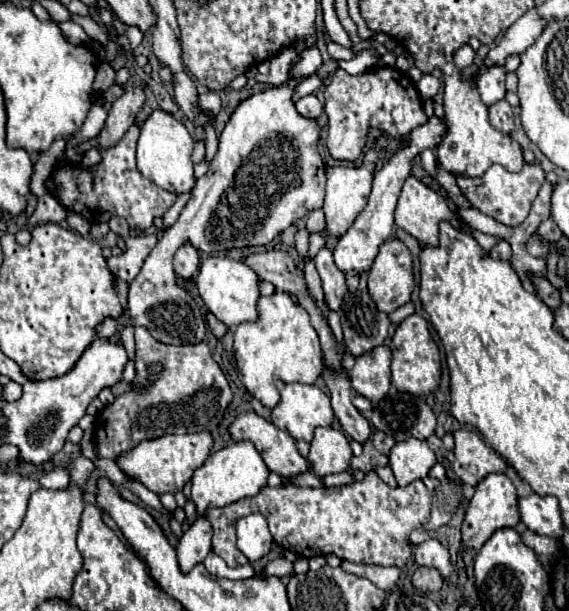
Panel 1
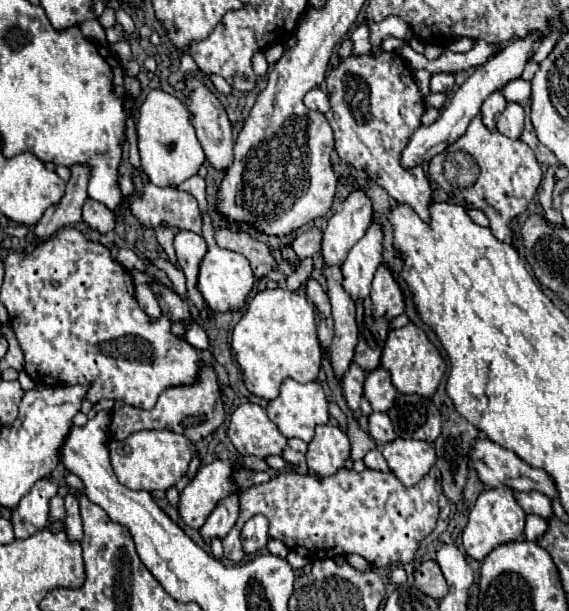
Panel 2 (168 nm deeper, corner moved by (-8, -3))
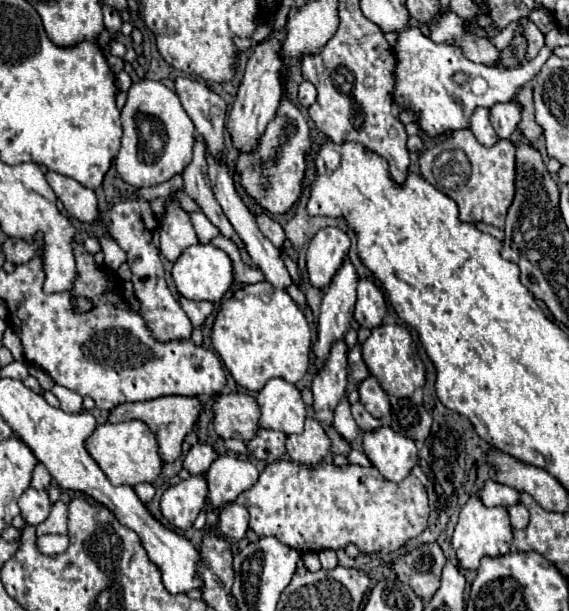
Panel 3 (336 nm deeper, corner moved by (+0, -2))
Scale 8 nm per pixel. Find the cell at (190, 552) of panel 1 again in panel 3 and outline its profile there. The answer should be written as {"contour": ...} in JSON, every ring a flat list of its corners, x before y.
{"contour":[[220,454,210,470,206,472,210,486,210,506,216,514,220,514,222,506,236,502,238,494,252,488,258,480,260,472,246,458,236,458,228,454]]}

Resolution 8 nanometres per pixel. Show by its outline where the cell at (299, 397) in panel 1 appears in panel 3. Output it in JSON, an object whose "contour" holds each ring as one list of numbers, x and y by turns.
{"contour":[[272,378,258,392,256,402,260,406,260,426,268,430,280,430,284,434,300,434,306,420,306,404,296,386,284,378]]}

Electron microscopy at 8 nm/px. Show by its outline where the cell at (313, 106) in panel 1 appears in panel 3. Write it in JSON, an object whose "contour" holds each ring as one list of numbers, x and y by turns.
{"contour":[[302,82,300,90,298,90,298,102,304,108,310,108,316,102,316,88,310,82]]}

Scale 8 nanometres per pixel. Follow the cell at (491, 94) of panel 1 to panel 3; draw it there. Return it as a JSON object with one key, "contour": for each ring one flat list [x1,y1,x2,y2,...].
{"contour":[[476,108,474,114,472,114,472,118,470,118,470,130,474,132,476,140,480,144,484,144,484,146,492,146,492,144,496,144,500,140,496,136,490,120,488,120,488,114,490,114,488,108]]}

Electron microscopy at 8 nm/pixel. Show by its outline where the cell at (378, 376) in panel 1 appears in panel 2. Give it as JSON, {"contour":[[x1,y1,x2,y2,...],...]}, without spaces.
{"contour":[[382,367,366,373,364,395,370,401,374,411,388,411,394,403,394,397,396,397,396,389,392,385,390,373]]}

